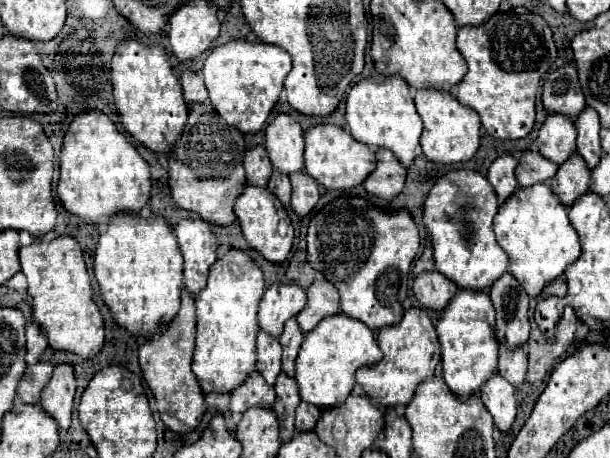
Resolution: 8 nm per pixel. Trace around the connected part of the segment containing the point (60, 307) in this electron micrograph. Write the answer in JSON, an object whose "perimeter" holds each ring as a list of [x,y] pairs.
{"perimeter":[[[56,236],[50,242],[34,240],[20,248],[22,272],[32,296],[32,320],[48,332],[48,344],[56,350],[70,350],[82,358],[92,358],[104,344],[104,318],[94,302],[90,276],[82,248],[74,236]]]}

